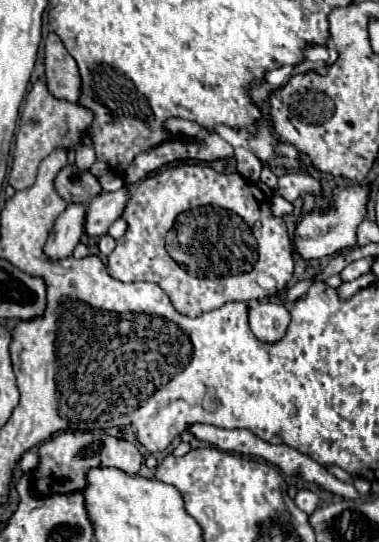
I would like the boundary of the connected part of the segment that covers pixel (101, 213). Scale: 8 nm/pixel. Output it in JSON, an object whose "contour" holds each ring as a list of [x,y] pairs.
{"contour":[[[122,187],[116,193],[100,193],[96,195],[86,209],[86,219],[84,219],[84,233],[90,237],[104,235],[108,227],[122,215],[124,205],[128,199],[126,187]]]}

